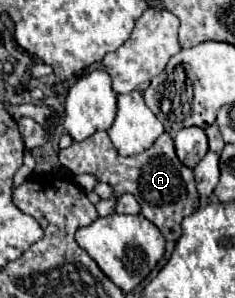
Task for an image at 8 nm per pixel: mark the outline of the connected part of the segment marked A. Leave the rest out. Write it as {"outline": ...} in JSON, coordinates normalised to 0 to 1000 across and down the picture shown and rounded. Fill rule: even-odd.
{"outline":[[[413,440],[387,460],[370,460],[362,473],[311,480],[302,493],[260,500],[251,547],[311,587],[387,581],[387,587],[404,587],[404,601],[421,614],[472,621],[481,661],[413,681],[421,728],[472,721],[498,674],[532,648],[557,648],[557,654],[574,654],[583,681],[600,688],[600,721],[617,735],[634,735],[643,748],[660,748],[711,809],[762,809],[762,795],[779,789],[770,742],[847,701],[847,648],[830,628],[821,567],[804,567],[796,554],[779,554],[753,534],[736,466],[711,440],[634,500],[617,500],[609,513],[566,520],[566,527],[515,527],[489,507],[489,493],[472,487],[455,440]]]}

